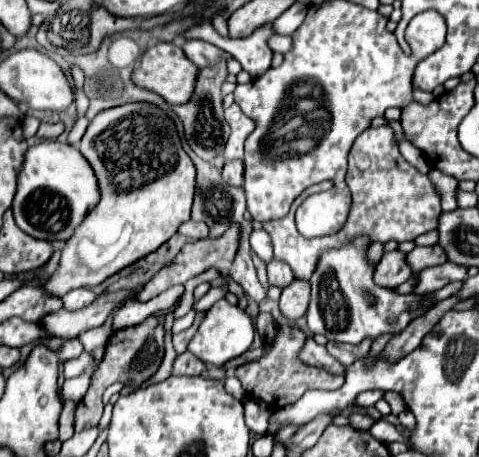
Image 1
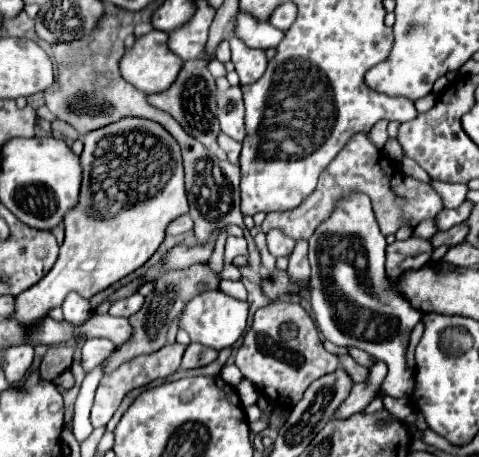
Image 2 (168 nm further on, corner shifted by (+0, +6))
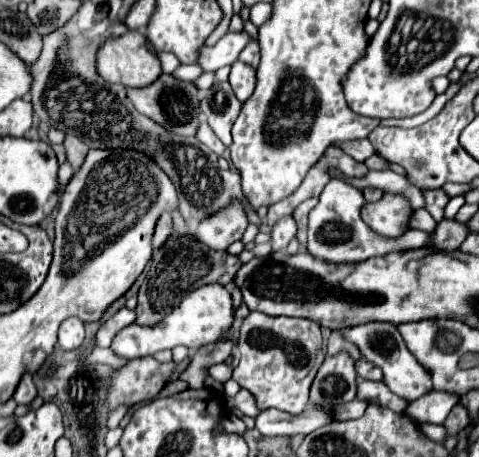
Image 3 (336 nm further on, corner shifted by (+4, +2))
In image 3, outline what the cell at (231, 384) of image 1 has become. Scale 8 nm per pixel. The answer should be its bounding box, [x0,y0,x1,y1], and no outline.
[210,364,232,384]

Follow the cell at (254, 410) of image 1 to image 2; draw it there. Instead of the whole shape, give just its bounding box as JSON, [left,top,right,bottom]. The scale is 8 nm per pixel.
[235,378,260,407]

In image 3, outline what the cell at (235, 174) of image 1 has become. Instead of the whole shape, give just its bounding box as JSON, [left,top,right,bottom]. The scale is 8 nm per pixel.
[196,120,226,154]

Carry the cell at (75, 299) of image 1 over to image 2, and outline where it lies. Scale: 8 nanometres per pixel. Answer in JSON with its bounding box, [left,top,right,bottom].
[62,292,92,326]

